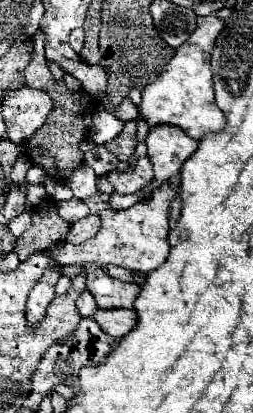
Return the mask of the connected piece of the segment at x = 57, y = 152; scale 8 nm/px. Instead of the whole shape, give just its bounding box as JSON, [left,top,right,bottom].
[25,30,97,180]

